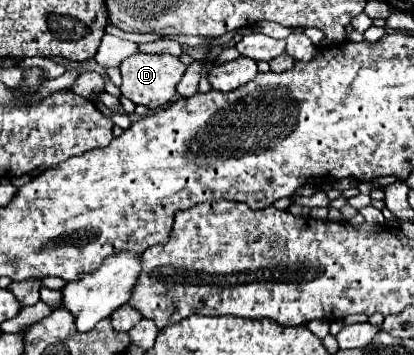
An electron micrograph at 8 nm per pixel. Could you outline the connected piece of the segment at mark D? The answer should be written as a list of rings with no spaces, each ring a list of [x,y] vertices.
[[[135,53],[121,63],[121,75],[123,75],[123,97],[135,101],[137,105],[147,105],[149,109],[159,109],[167,103],[171,103],[177,97],[177,85],[183,79],[187,71],[187,65],[181,63],[179,57],[163,53],[163,55],[145,55]]]

